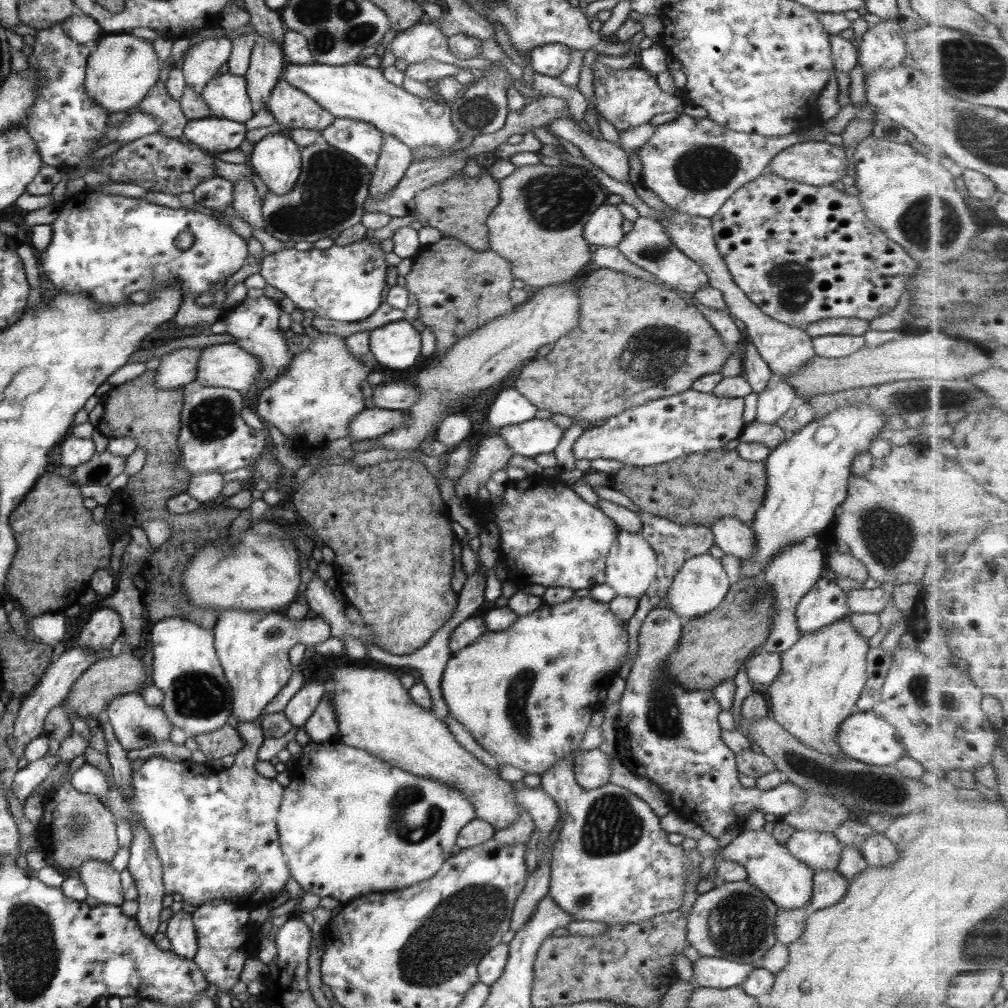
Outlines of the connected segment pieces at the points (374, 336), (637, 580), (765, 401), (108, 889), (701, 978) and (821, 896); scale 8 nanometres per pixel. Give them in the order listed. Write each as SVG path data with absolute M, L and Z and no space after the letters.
M395 320L368 334L368 347L377 363L393 370L405 370L420 355L420 333L404 320Z
M617 530L615 540L610 544L604 560L604 583L615 591L617 596L626 596L638 600L654 579L657 563L653 549L638 534Z
M772 374L765 389L757 394L754 420L763 424L772 424L784 413L796 398L795 390L784 379L784 375Z
M86 860L77 870L77 880L98 904L115 906L123 904L119 874L111 868L110 864L98 860Z
M700 957L692 964L692 979L703 988L724 989L741 985L759 964L739 964L719 957Z
M817 870L813 874L813 888L806 910L808 913L835 904L849 886L845 878L833 870Z

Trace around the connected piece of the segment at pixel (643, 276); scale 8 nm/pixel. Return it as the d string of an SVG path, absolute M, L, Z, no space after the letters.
M598 246L595 252L593 252L593 257L590 258L591 261L594 262L599 268L611 268L611 270L615 270L615 272L623 272L623 274L631 275L633 278L637 278L637 280L643 280L643 282L651 282L651 284L657 284L657 286L661 286L661 288L667 288L667 290L671 290L671 292L675 292L679 298L682 298L685 302L689 302L691 298L693 298L693 294L681 293L679 291L675 291L675 289L669 289L669 287L665 287L661 281L655 279L655 276L649 275L649 273L645 271L641 271L639 267L629 263L627 258L621 255L621 252L617 251L616 248L603 248L602 246Z

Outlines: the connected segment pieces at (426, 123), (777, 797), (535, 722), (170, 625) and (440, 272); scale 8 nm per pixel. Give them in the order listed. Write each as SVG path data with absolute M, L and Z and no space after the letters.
M354 62L341 66L287 64L280 79L301 90L335 118L371 124L382 134L390 134L411 150L423 146L446 150L461 138L461 133L453 129L450 121L449 103L411 95L403 87L385 80L378 68Z
M659 604L659 606L653 608L652 611L648 612L648 615L644 618L644 623L641 624L640 632L638 632L638 651L634 660L631 660L631 668L624 679L624 691L619 698L619 723L618 723L618 734L620 740L620 746L617 749L617 756L619 758L619 762L629 769L634 775L638 777L645 778L647 781L650 781L652 784L657 785L662 791L667 792L667 797L669 796L670 807L672 810L680 813L685 816L691 822L695 822L699 828L702 828L702 831L707 833L711 838L719 838L721 834L725 834L729 828L733 828L733 826L738 826L739 830L741 828L741 822L745 820L745 817L749 816L751 813L761 812L763 815L772 814L777 819L785 814L791 813L799 807L801 807L801 803L803 803L803 798L805 794L805 790L790 784L789 782L785 782L783 784L779 784L779 786L769 789L769 790L759 790L758 788L743 788L741 784L738 782L738 773L735 771L735 756L733 753L725 747L725 744L721 742L721 730L719 725L717 724L717 714L721 711L721 707L717 704L717 701L714 699L711 690L684 690L684 688L680 688L678 684L671 680L662 672L662 662L663 659L676 647L678 636L680 635L680 630L682 627L681 618L677 616L677 613L670 611L670 608L663 607Z
M573 595L570 599L556 605L542 604L537 610L525 616L519 616L509 628L501 631L486 630L469 646L452 652L441 675L440 693L442 699L453 718L464 726L473 740L489 755L499 756L504 764L515 767L525 774L541 774L545 770L549 770L563 756L577 750L577 746L585 734L585 729L589 727L591 713L599 707L597 692L607 688L609 682L616 676L616 668L620 666L622 658L626 655L628 636L625 627L626 623L608 609L608 603L593 600L590 596L577 597Z
M167 618L151 626L149 638L151 638L151 648L148 649L152 654L152 684L162 690L163 698L160 707L172 726L193 737L215 731L226 724L227 717L232 712L231 689L224 677L213 646L212 631L202 629L197 624L183 620L183 618Z
M441 237L433 244L420 245L412 256L411 270L404 278L407 293L417 298L417 319L435 338L435 358L445 356L459 339L507 315L515 307L507 300L514 279L511 264L492 251L471 249L453 237Z

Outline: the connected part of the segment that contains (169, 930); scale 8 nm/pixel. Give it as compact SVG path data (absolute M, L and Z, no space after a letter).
M177 911L166 922L164 932L169 941L169 950L181 958L192 960L197 950L196 930L192 913Z

